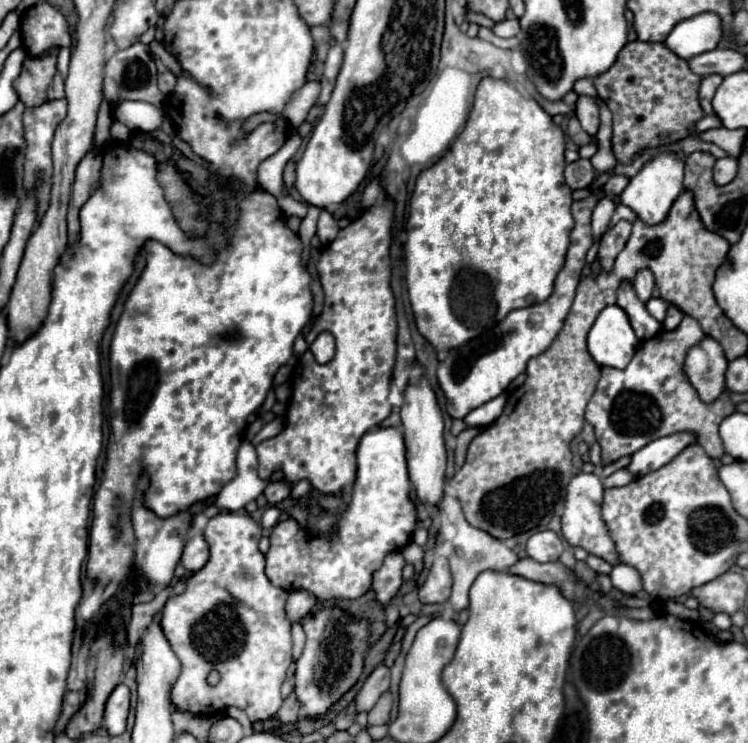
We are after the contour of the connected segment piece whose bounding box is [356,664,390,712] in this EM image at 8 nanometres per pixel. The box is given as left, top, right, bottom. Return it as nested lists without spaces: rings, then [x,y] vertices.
[[[380,664],[368,676],[368,680],[364,682],[362,690],[356,696],[356,708],[358,708],[358,712],[362,712],[362,710],[368,712],[376,704],[376,700],[388,690],[388,686],[390,686],[390,668],[384,666],[384,664]]]

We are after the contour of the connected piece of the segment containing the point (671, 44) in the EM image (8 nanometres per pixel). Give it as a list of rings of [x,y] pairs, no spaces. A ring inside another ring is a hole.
[[[704,12],[676,24],[676,28],[664,40],[664,44],[676,56],[688,60],[692,56],[718,48],[720,38],[722,38],[720,18],[712,12]]]

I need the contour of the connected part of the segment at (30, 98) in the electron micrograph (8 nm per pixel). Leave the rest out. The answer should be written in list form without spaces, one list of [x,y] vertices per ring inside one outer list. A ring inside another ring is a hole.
[[[52,46],[40,56],[28,56],[22,72],[14,82],[14,90],[26,108],[36,108],[48,102],[48,88],[56,76],[58,46]]]

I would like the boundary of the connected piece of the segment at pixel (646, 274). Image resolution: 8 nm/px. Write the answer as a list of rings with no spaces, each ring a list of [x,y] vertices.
[[[642,270],[638,272],[636,280],[634,280],[634,290],[636,296],[646,304],[652,298],[652,290],[654,290],[654,276],[650,270]]]

